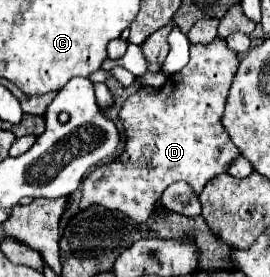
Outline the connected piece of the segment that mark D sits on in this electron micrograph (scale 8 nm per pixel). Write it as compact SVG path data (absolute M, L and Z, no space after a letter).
M216 37L214 43L192 45L188 65L182 71L170 75L158 95L146 95L146 93L130 95L120 111L120 121L126 131L126 151L116 161L96 167L82 181L80 209L86 209L96 203L114 211L122 211L134 221L146 221L168 185L176 181L184 181L194 189L196 195L200 195L202 189L214 177L226 173L234 163L234 159L240 155L238 147L234 147L234 141L222 127L226 97L236 69L238 69L236 53L226 47L224 39Z

